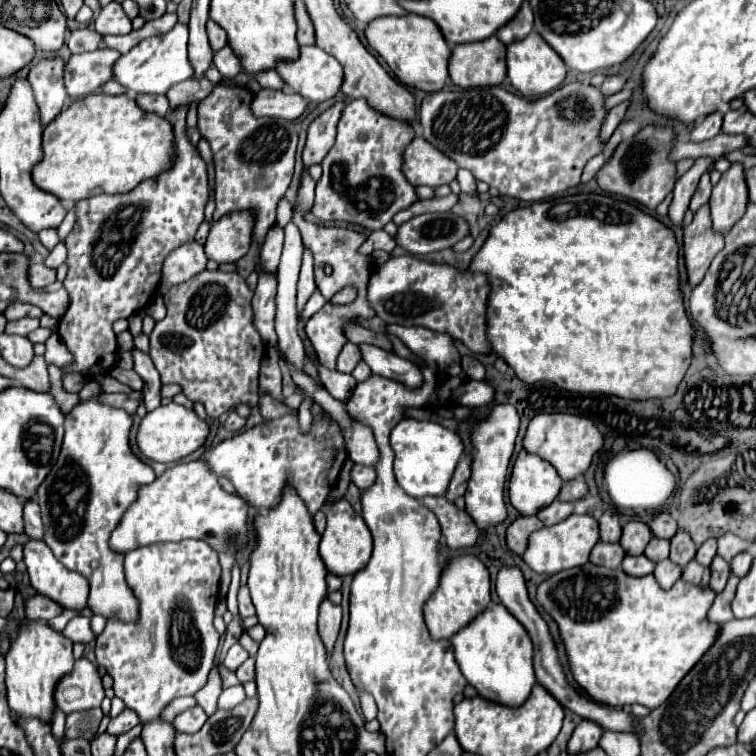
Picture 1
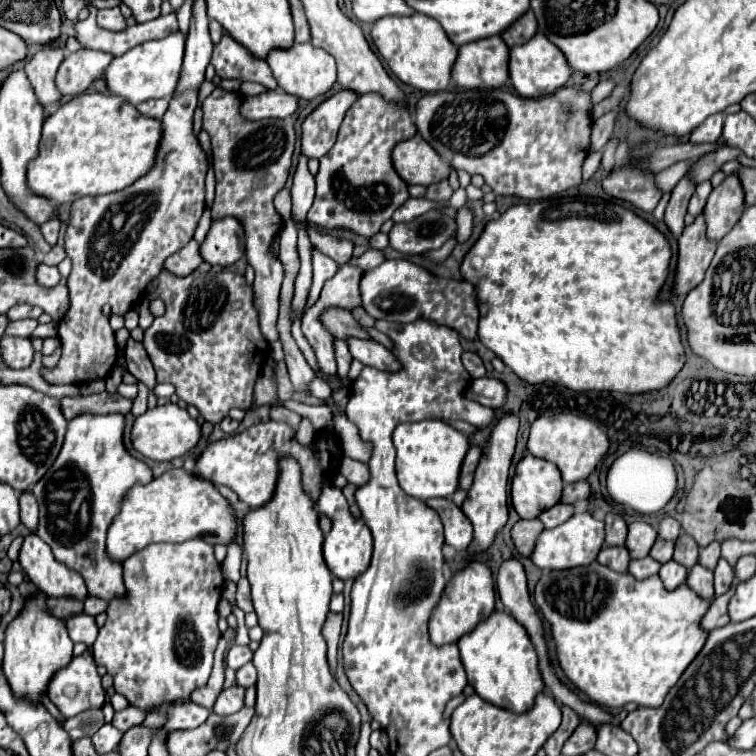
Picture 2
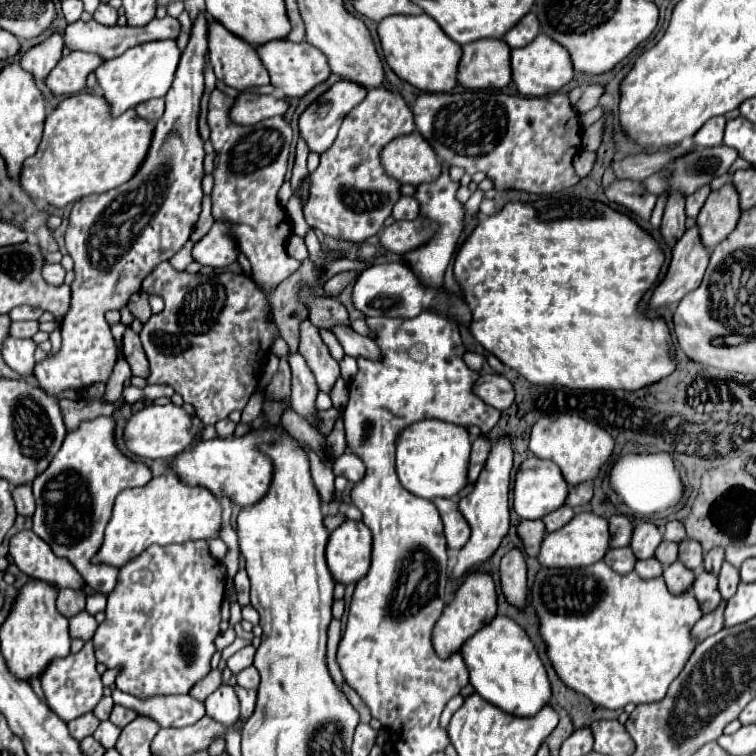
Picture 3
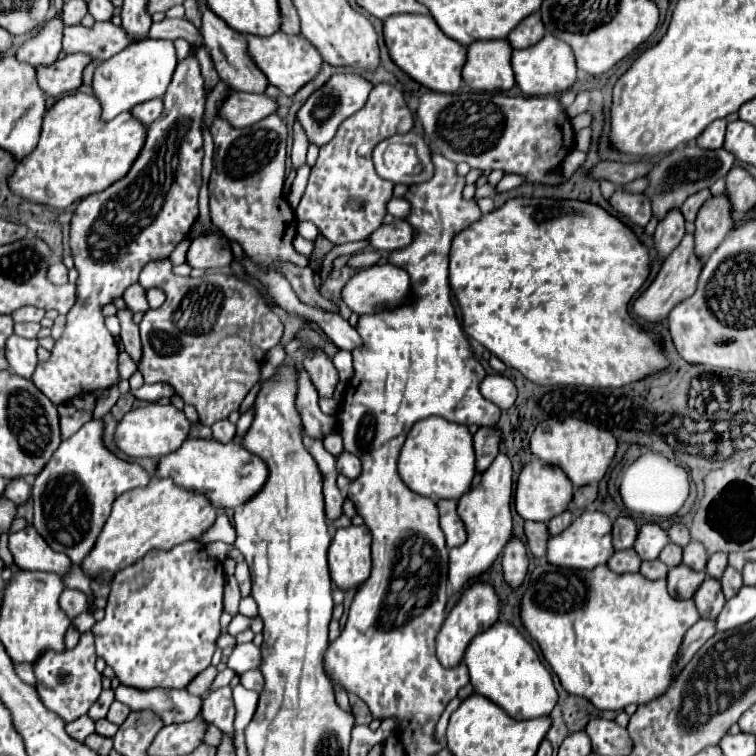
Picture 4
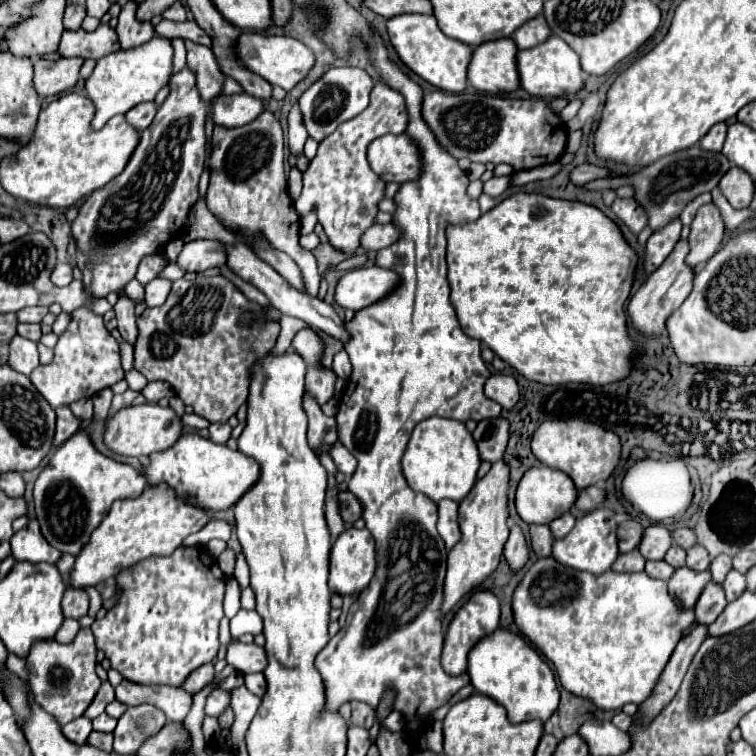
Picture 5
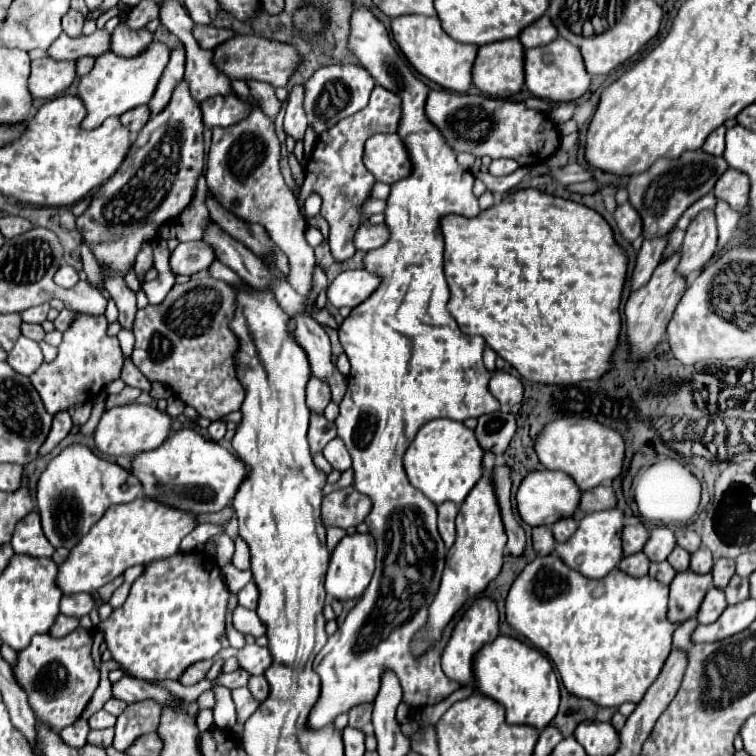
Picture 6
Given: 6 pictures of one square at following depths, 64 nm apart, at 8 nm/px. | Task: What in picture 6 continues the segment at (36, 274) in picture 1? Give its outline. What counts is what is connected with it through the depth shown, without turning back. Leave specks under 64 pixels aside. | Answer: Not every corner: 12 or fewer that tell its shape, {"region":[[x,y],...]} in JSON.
{"region":[[62,266],[54,282],[62,288],[78,284],[78,272],[72,266]]}

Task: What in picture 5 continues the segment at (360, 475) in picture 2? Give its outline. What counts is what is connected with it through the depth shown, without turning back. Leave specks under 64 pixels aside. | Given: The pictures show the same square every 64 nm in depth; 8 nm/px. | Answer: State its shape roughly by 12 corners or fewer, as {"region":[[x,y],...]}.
{"region":[[340,442],[330,446],[336,468],[346,476],[356,470],[354,458]]}

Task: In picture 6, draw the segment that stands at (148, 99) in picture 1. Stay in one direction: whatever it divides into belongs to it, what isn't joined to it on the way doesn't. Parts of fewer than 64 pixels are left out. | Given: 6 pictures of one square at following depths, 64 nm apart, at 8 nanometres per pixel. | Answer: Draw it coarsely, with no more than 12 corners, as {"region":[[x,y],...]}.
{"region":[[148,106],[124,112],[120,122],[136,136],[150,118]]}

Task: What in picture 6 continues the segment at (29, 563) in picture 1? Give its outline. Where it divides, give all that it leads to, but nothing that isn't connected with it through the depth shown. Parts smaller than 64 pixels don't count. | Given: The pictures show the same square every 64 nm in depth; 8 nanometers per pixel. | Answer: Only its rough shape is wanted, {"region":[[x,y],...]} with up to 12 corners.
{"region":[[38,512],[18,520],[12,536],[14,552],[54,554],[42,532]]}

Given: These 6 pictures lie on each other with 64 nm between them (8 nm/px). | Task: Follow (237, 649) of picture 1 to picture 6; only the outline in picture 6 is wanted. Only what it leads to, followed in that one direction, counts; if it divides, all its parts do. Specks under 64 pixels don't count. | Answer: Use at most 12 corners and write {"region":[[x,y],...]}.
{"region":[[258,644],[228,648],[250,674],[264,674],[272,664],[268,648]]}

